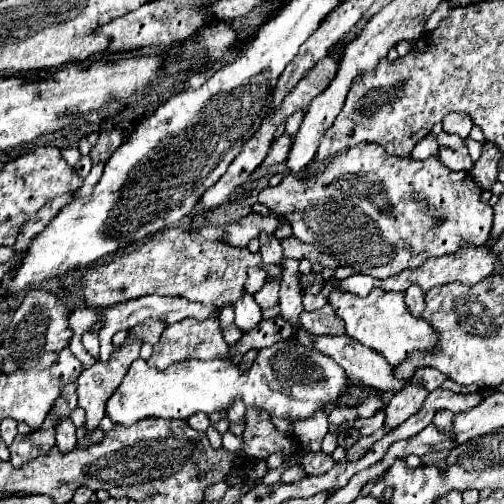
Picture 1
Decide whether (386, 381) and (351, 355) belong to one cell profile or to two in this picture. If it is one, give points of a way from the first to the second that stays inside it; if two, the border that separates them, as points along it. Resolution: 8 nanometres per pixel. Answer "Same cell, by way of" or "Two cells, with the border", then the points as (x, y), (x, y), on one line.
Same cell, by way of (366, 368)

